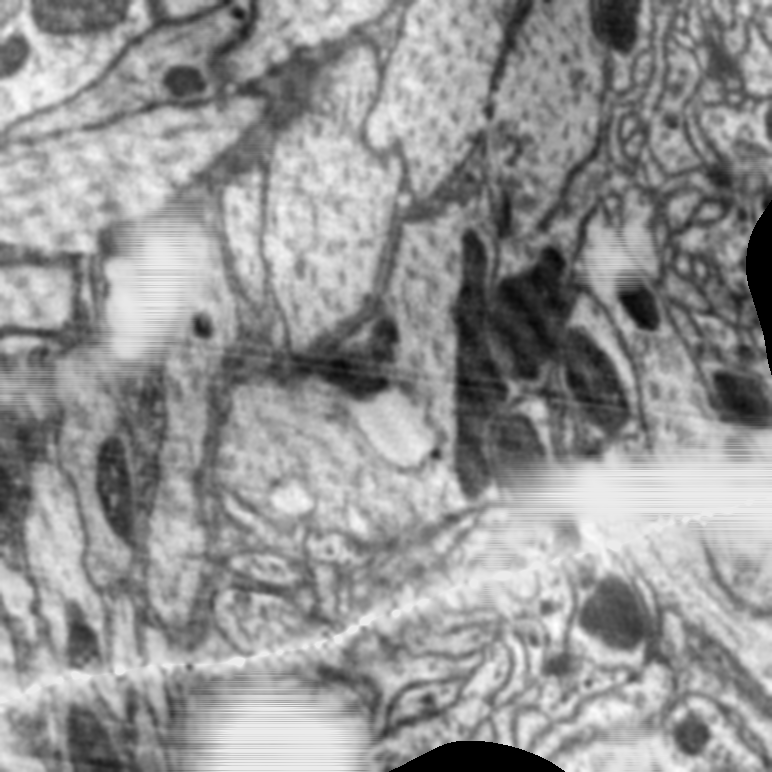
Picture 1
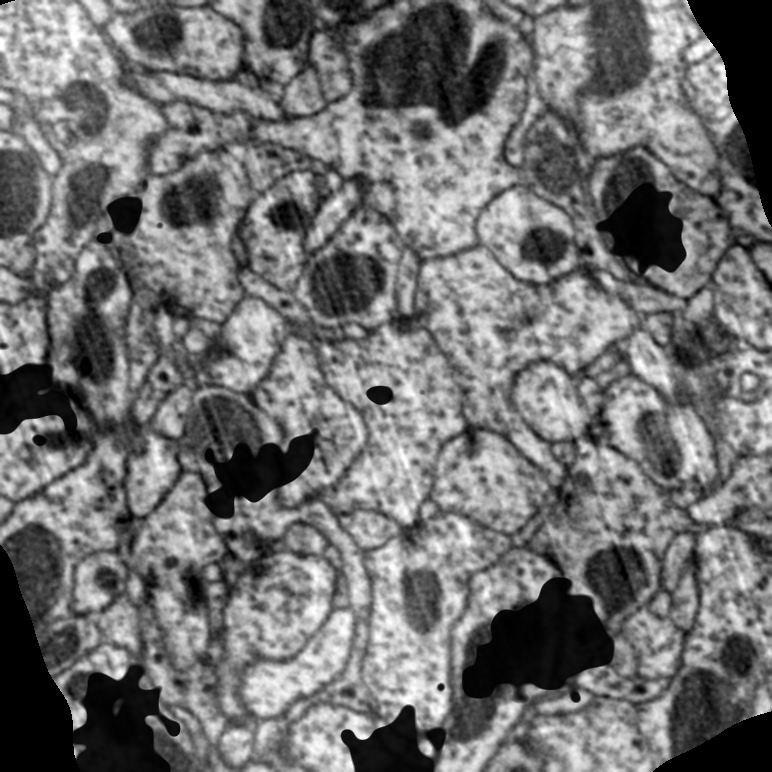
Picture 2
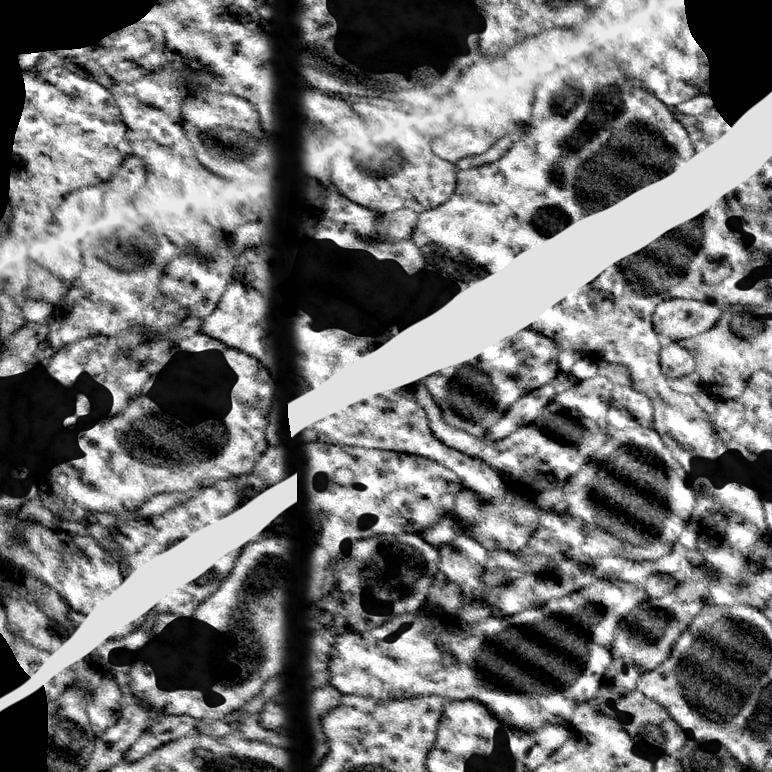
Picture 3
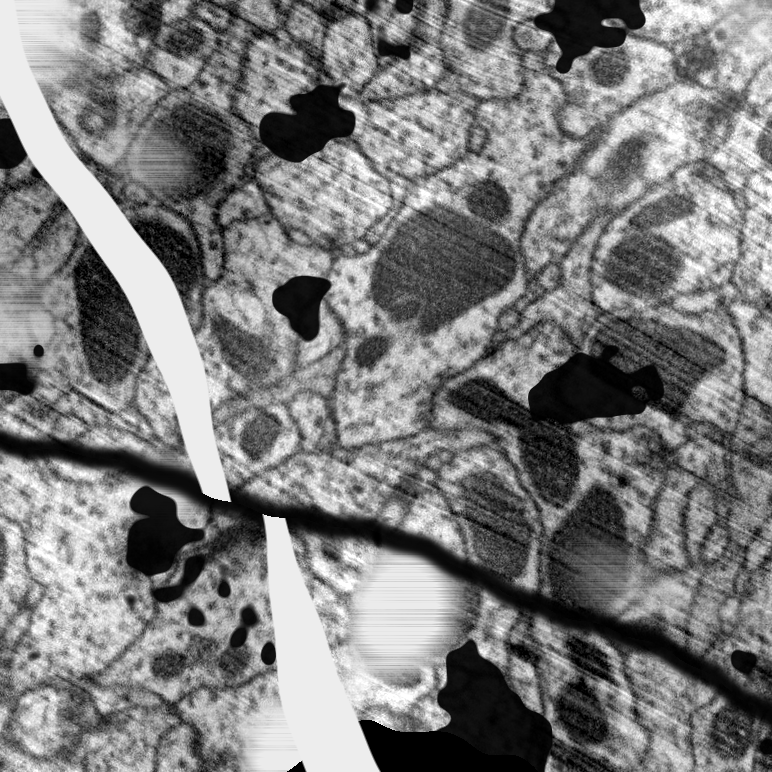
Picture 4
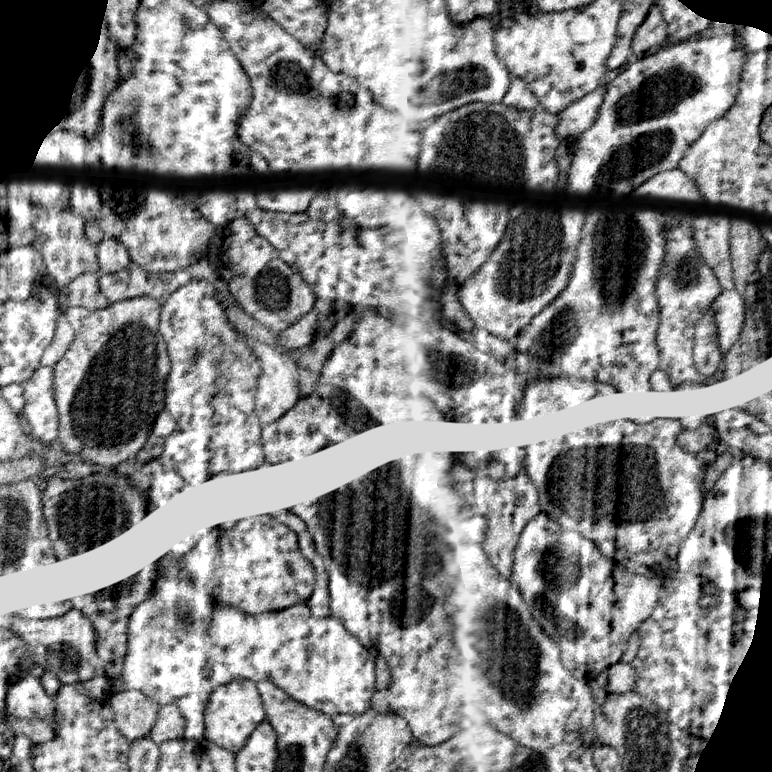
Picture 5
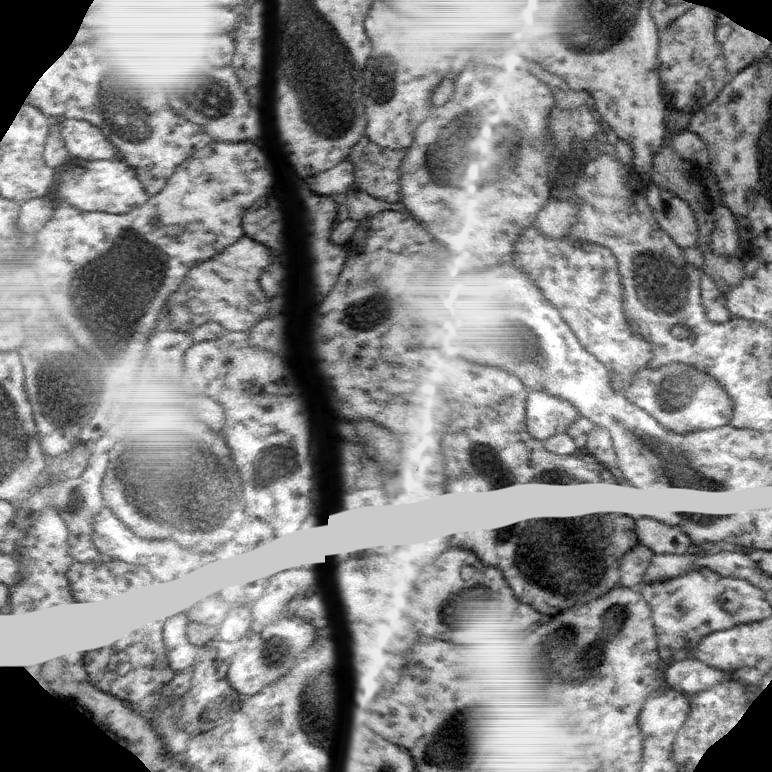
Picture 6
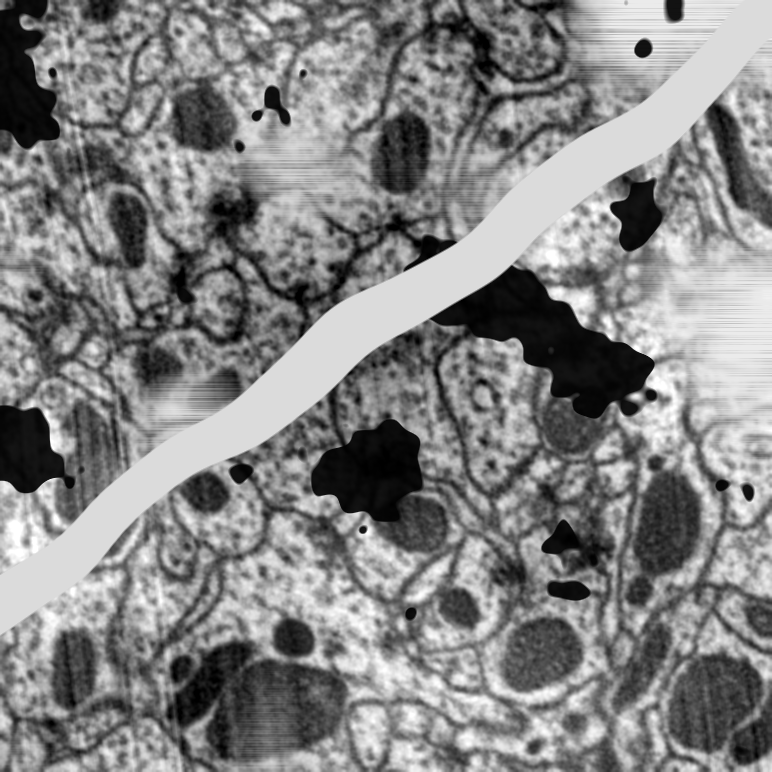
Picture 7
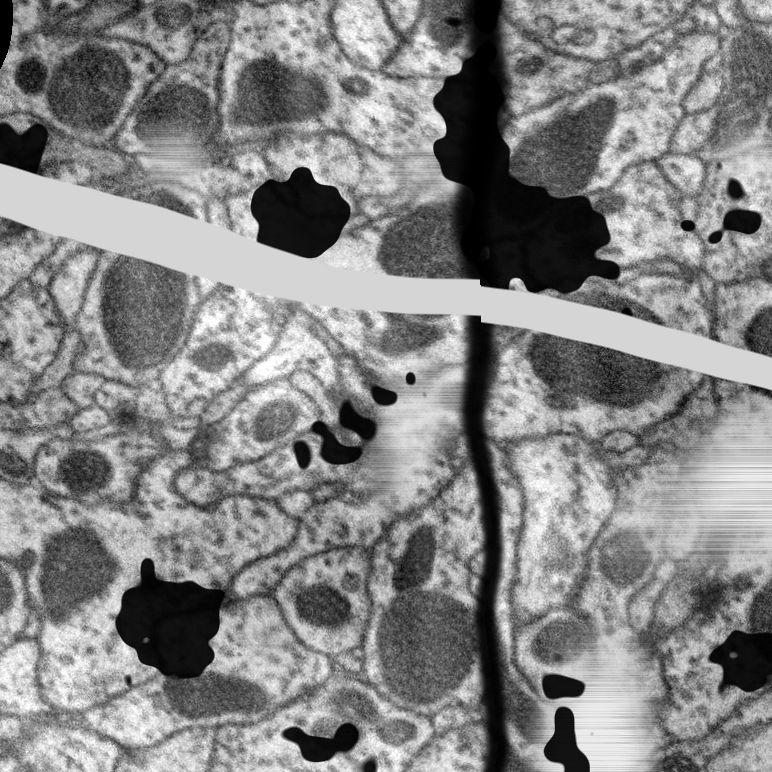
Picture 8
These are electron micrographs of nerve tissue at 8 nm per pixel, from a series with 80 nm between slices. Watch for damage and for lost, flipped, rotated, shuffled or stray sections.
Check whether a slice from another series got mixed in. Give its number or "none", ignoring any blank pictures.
1

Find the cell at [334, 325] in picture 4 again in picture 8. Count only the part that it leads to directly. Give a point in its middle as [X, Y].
[301, 350]

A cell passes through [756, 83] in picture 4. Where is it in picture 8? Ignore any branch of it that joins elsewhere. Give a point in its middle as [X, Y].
[705, 93]

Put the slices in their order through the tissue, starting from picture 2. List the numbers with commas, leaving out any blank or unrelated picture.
2, 7, 3, 6, 8, 5, 4

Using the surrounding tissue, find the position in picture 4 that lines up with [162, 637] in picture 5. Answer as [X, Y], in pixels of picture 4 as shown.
[263, 96]

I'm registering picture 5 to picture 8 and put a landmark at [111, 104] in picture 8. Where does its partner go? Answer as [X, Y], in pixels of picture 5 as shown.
[22, 522]

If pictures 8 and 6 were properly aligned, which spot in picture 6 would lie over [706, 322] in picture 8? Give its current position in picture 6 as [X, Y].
[529, 76]

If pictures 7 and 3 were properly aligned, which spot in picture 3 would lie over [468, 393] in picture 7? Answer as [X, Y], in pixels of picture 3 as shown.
[337, 465]

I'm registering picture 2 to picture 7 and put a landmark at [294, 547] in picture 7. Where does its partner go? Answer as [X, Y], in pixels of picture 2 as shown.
[448, 220]

